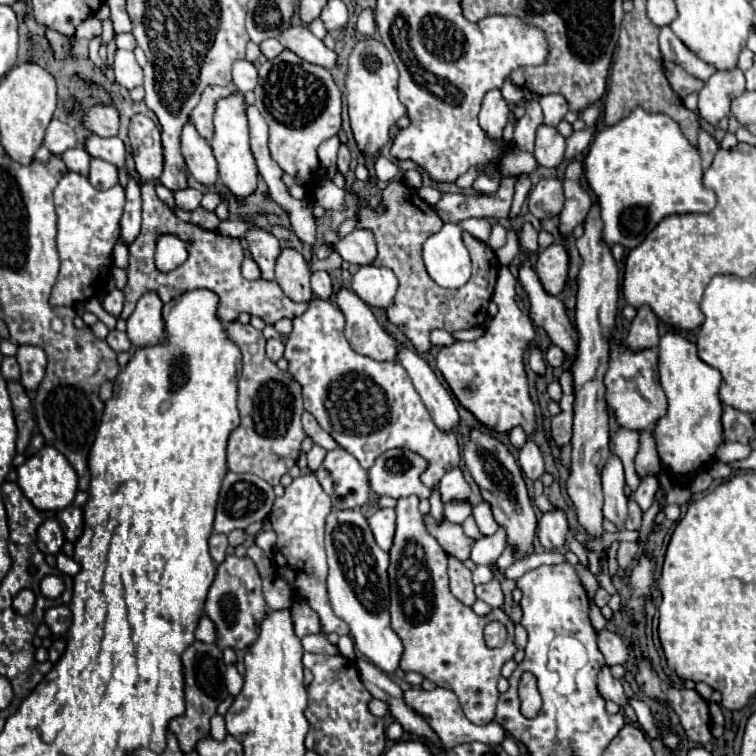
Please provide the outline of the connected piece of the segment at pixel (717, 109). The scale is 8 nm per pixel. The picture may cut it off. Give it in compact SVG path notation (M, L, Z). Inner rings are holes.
M739 68L715 72L699 92L699 114L709 124L717 124L729 116L729 104L745 92L745 76Z

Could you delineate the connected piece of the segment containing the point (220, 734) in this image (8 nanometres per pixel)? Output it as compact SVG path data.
M215 714L215 716L211 718L211 732L209 732L209 736L215 738L215 740L219 740L219 742L225 740L227 730L225 730L225 720L223 720L221 714Z

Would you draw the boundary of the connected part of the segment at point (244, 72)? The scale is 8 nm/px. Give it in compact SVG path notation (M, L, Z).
M237 60L233 64L233 84L237 86L239 92L249 92L255 90L257 86L257 68L249 60Z

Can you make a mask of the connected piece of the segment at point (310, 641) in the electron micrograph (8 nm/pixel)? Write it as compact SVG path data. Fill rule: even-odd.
M305 636L303 640L301 640L301 644L303 644L303 648L307 650L307 652L317 652L317 654L341 654L339 652L339 648L337 648L337 644L331 644L329 640L327 640L327 636Z

